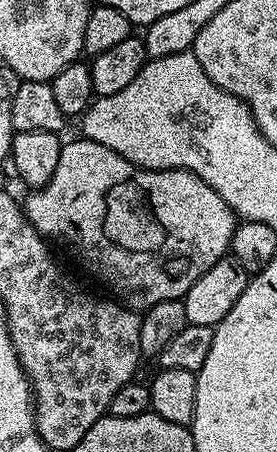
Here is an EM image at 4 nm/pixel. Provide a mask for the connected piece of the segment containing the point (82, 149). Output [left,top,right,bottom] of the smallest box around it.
[23,136,239,312]

